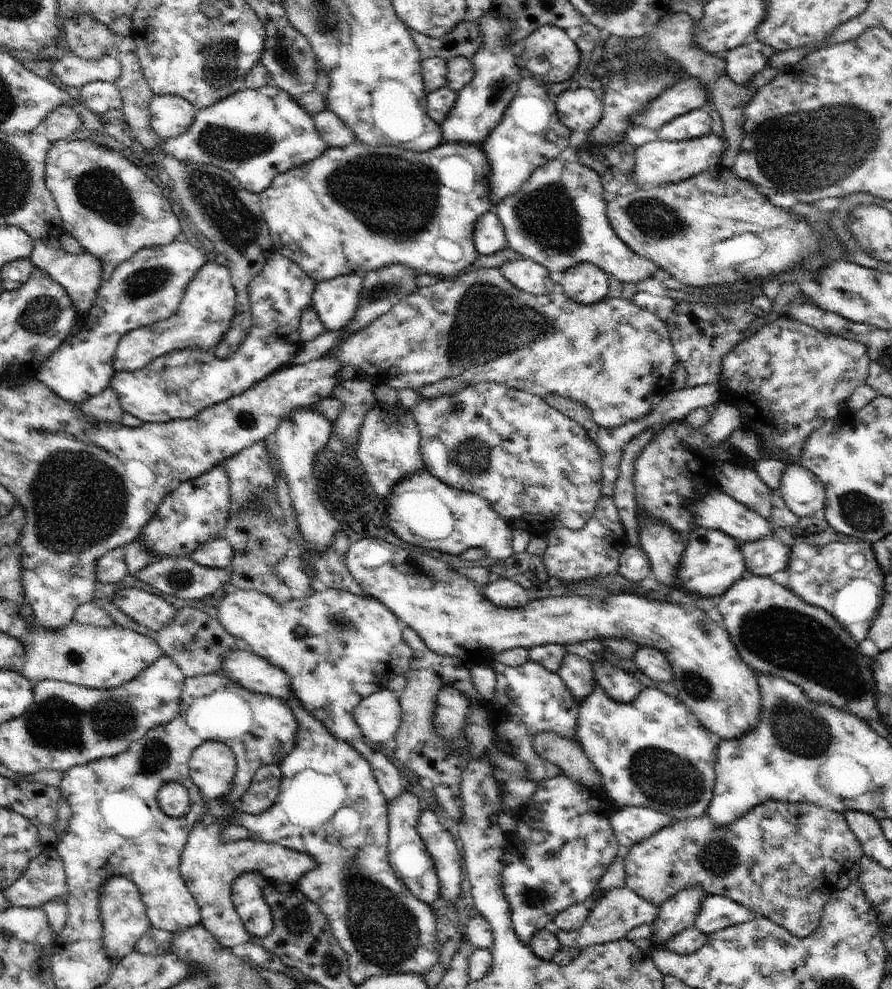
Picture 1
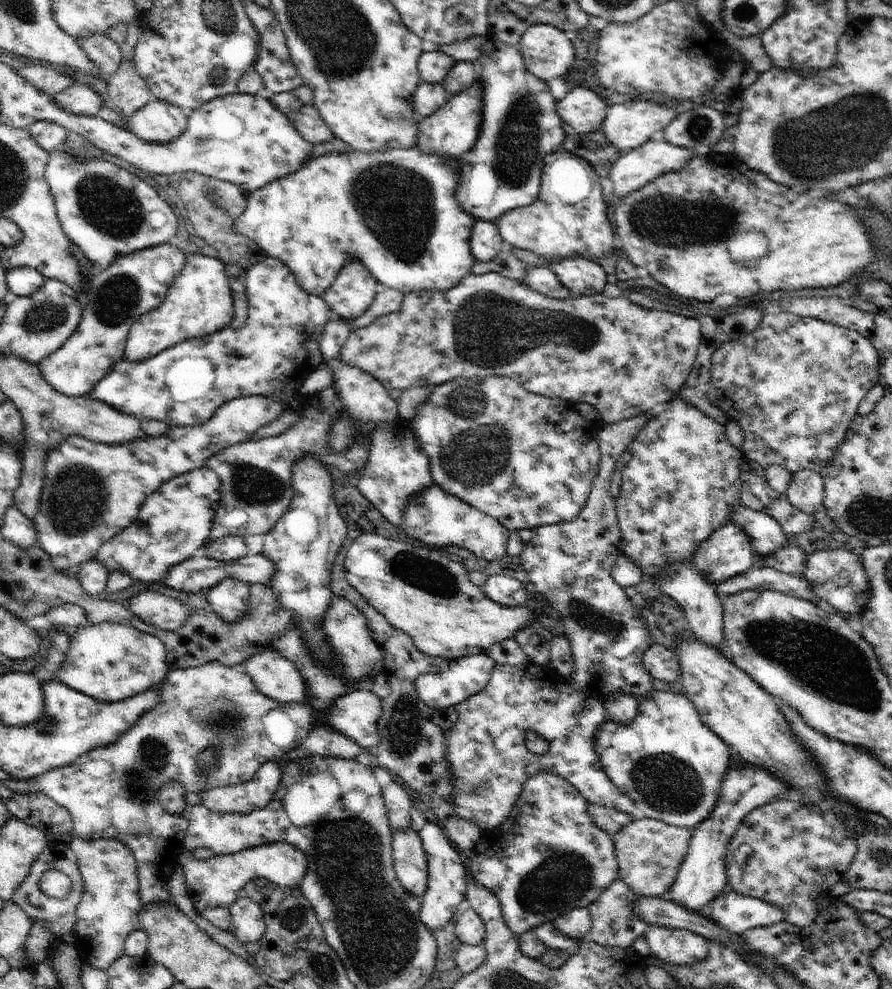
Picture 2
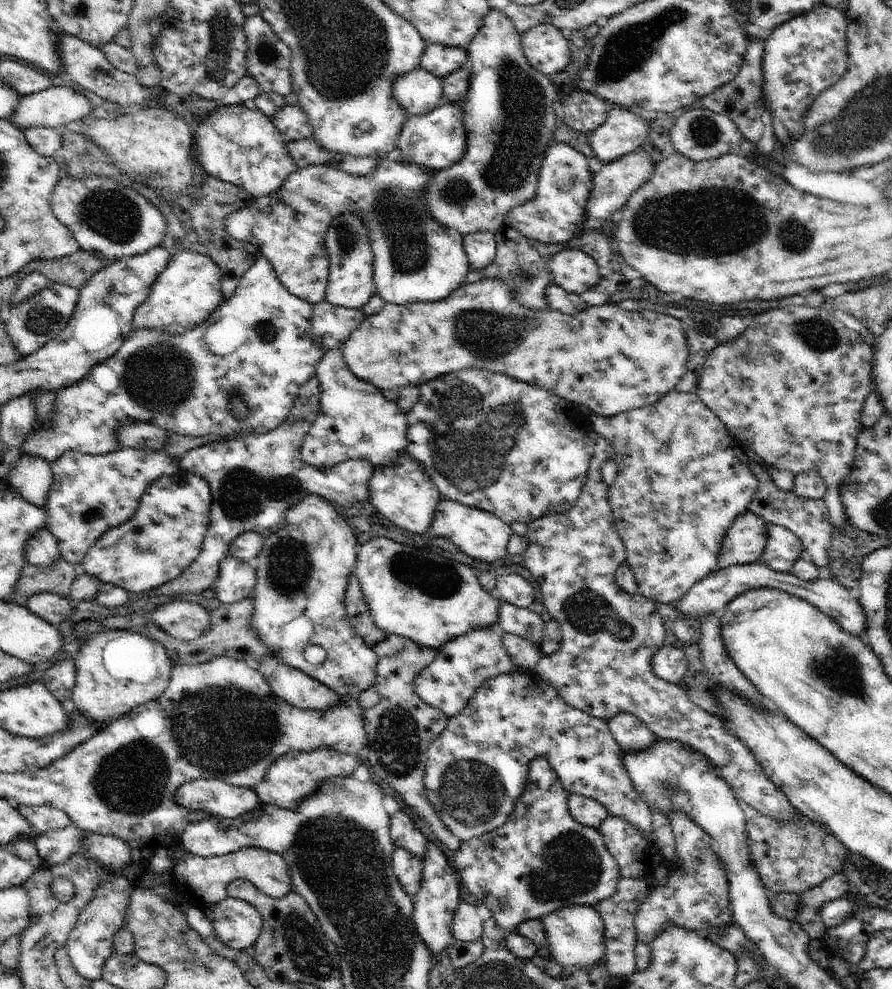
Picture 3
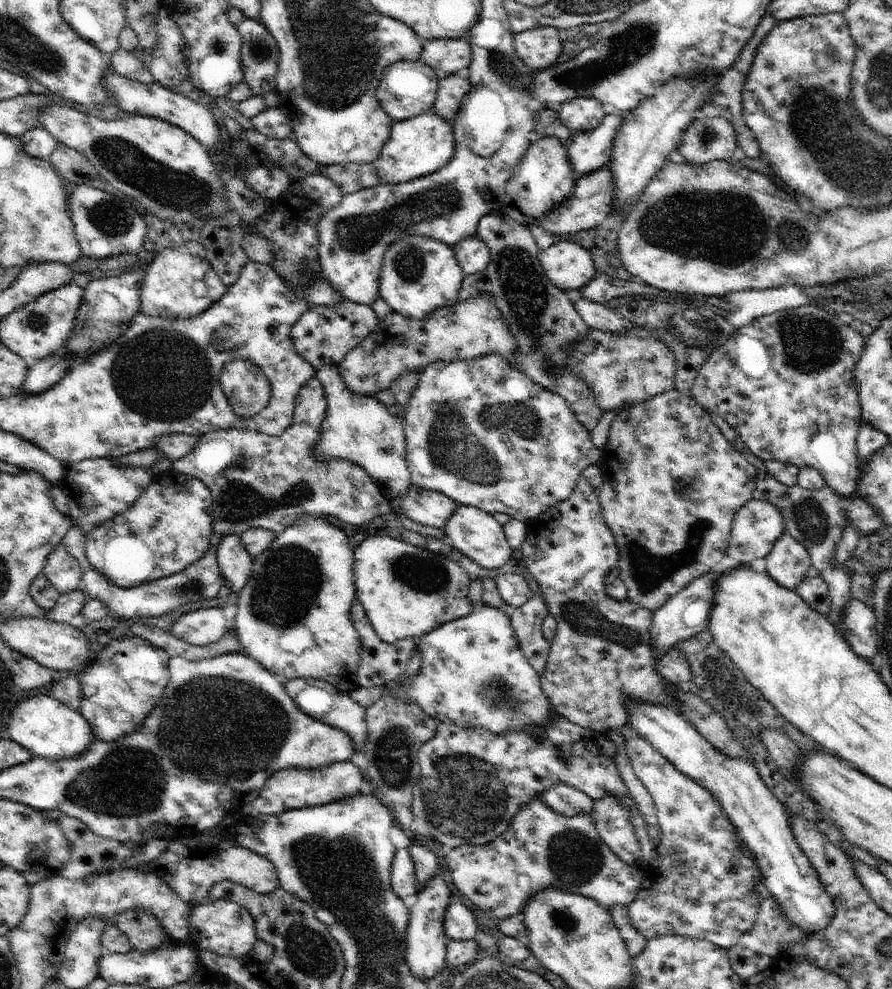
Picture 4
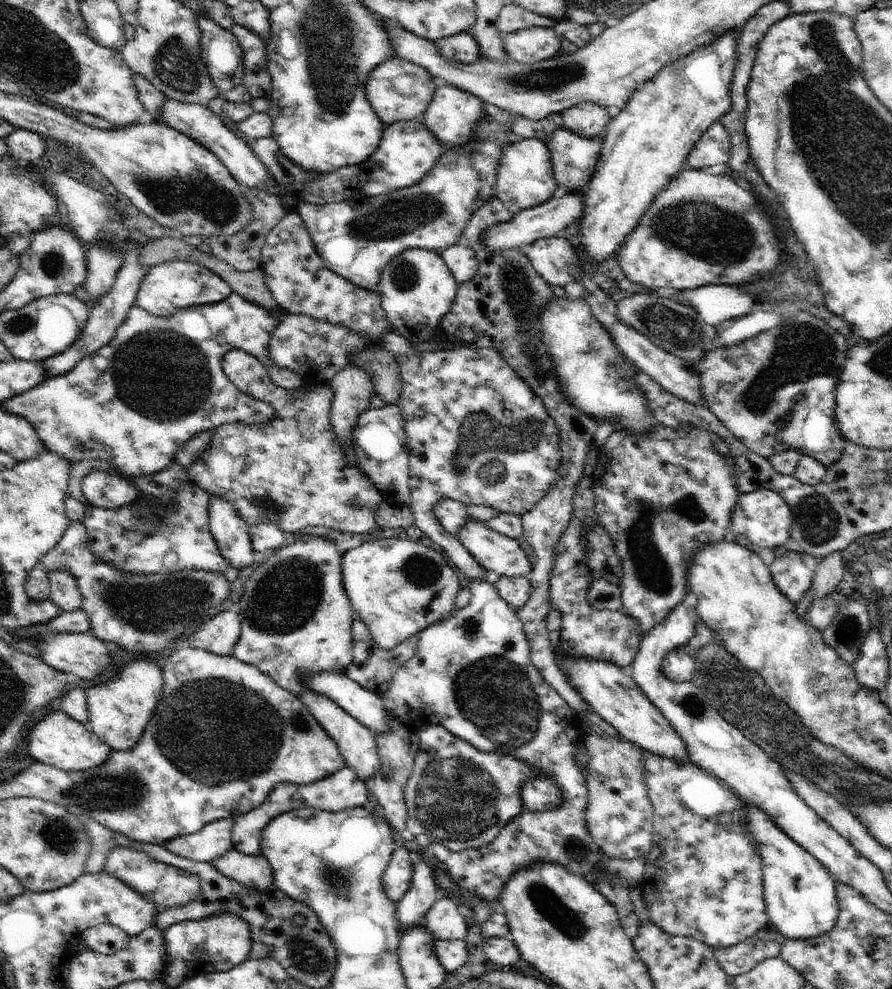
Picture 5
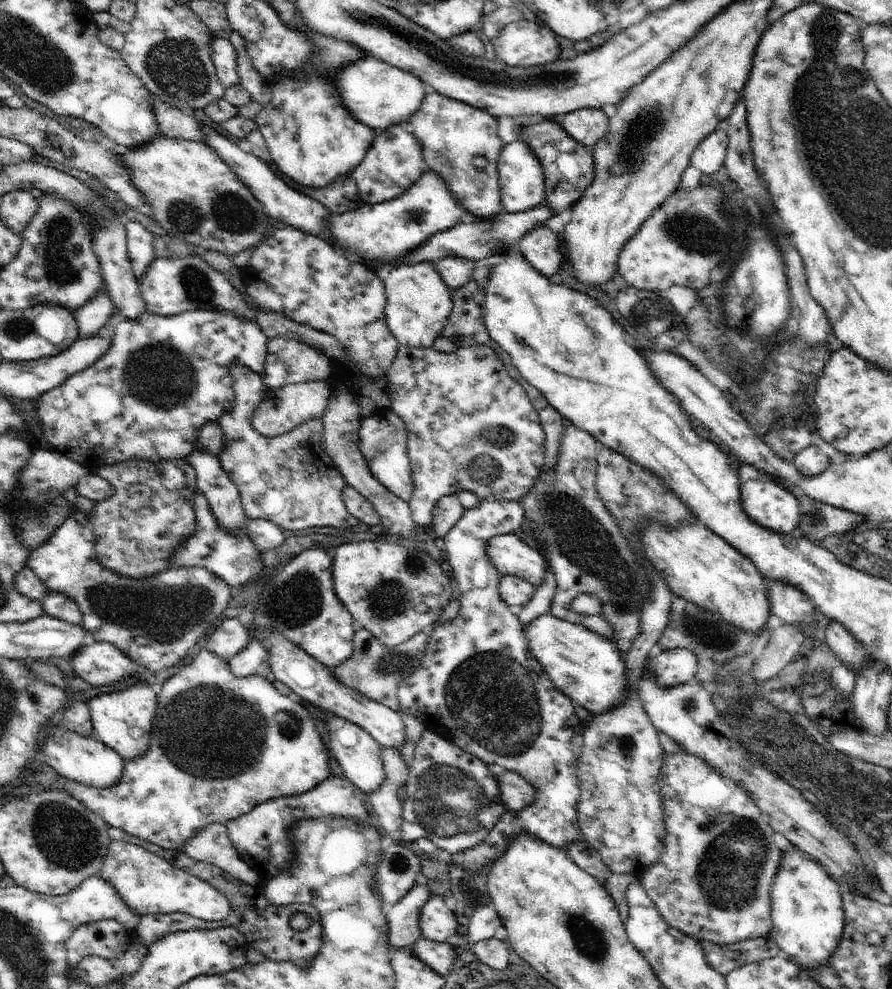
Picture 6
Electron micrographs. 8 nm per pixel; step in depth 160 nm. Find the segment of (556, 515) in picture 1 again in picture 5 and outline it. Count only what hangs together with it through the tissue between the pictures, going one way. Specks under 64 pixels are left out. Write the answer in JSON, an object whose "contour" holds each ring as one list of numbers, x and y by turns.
{"contour":[[396,330,383,336,382,347,392,351,399,360,403,389,396,404,405,420,411,488,407,504,415,526,425,537,442,546,446,557,450,557,462,572,464,580,486,580,487,570,478,564,456,535,443,529,434,516,433,504,440,499,451,498,465,505,484,505,519,517,530,512,561,479,559,467,563,460,556,421,547,411,545,402,495,348,470,344,459,349,416,353]]}

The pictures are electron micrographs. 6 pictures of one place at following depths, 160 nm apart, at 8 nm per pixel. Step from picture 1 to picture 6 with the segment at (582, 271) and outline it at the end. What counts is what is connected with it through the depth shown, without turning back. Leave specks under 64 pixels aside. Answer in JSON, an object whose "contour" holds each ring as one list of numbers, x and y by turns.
{"contour":[[546,225,531,230,518,243,525,259,546,278,557,275,560,264,565,261,562,252,558,251,559,247,558,233]]}

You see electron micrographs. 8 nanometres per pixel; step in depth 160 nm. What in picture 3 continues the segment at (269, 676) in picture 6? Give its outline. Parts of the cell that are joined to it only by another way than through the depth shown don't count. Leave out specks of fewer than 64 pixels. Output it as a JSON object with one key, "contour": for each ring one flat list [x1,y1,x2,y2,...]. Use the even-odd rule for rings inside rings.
{"contour":[[320,495,305,496,290,508,285,521,284,528,265,538,254,561,257,581,251,623,275,659,319,680,341,697,358,697,375,684,379,658,352,628,345,609,345,592,359,547,356,536,334,511,334,504],[312,644,324,648,324,662,313,665,304,659,304,650]]}

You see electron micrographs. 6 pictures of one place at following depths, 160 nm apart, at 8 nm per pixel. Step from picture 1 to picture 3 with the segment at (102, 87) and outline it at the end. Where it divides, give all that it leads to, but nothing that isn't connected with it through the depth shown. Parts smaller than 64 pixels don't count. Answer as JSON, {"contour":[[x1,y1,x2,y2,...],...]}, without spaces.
{"contour":[[57,86,22,96,9,119,22,130,33,126,64,126,72,120,83,120,92,114,90,100,70,86]]}

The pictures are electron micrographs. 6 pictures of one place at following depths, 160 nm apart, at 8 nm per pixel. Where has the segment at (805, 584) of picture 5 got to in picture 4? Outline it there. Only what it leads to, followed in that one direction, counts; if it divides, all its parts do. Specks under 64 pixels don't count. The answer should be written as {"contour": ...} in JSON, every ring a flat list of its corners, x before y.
{"contour":[[786,531,776,540,765,558,767,574,781,587,792,591,813,571,806,548]]}

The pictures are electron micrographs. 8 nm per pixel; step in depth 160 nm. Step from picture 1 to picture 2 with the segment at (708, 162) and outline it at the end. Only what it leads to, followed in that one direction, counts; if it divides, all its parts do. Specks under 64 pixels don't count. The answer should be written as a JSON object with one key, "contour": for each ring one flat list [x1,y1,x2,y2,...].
{"contour":[[648,140,639,148,622,153,620,159,614,162,614,166,610,168,610,174,608,174,608,178,613,184,612,194,621,201,628,195,645,188,666,172,680,172,680,168,684,168,698,154,700,153,673,146,665,141]]}

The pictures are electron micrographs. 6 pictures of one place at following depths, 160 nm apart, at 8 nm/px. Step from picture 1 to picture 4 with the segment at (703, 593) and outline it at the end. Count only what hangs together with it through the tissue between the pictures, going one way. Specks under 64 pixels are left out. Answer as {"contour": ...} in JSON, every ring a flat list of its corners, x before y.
{"contour":[[752,499,738,510,734,517,730,540,726,549,728,558,734,558,740,565,748,564,755,558,765,558,784,531,785,526,781,512,774,505,768,504,764,500]]}

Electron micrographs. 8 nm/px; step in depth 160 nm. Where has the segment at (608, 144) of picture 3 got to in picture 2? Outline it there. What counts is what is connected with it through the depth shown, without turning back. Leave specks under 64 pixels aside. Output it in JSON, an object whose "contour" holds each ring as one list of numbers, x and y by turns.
{"contour":[[630,99,624,104,614,104,608,108,606,119,601,125,601,132,604,136,620,150,621,153,632,151,643,146,648,140,651,140,652,134,656,134,666,129,670,122,679,116,676,108,658,104,654,100]]}

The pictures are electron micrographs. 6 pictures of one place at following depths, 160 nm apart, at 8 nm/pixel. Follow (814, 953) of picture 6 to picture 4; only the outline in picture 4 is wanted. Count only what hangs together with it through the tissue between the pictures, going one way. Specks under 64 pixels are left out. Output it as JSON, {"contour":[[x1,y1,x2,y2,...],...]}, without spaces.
{"contour":[[627,701,627,727,632,727,637,735,654,745,680,772,693,778,696,782,712,793,712,796,721,804,727,818,734,824,737,834,747,844,747,848,755,856,755,860,761,870,763,882,767,888,767,894,774,896,779,902,778,906,783,914,792,923,803,928,808,934,817,933,825,929,834,918,836,907,832,897,822,886,817,875,817,870,811,865,810,859,796,844,785,806,772,795,766,787,758,770,748,759,728,756,720,749,715,749,706,739,699,734,690,721,684,720,680,714,662,705,649,705,640,701]]}

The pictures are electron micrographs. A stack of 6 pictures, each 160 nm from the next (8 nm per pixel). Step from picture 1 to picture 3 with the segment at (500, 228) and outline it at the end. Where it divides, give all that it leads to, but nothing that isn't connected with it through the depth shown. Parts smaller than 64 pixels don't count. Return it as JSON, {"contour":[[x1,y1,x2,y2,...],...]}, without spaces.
{"contour":[[476,231,463,238,472,271,486,268,494,259,497,251,495,233,490,231]]}

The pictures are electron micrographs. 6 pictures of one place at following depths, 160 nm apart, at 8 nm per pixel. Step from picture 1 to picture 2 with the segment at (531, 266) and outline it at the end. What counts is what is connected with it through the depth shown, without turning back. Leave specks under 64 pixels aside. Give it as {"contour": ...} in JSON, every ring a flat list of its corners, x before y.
{"contour":[[529,266,528,276,524,276,519,282,522,282,522,284,527,285,531,290,552,300,572,298,570,290,558,281,556,274,550,270,550,266]]}

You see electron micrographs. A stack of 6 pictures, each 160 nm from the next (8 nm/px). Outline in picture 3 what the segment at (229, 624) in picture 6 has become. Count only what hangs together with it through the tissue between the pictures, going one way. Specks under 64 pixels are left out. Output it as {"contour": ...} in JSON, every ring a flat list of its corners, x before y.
{"contour":[[174,600,156,607,144,614,171,637,196,640,209,629,209,611,197,603]]}

